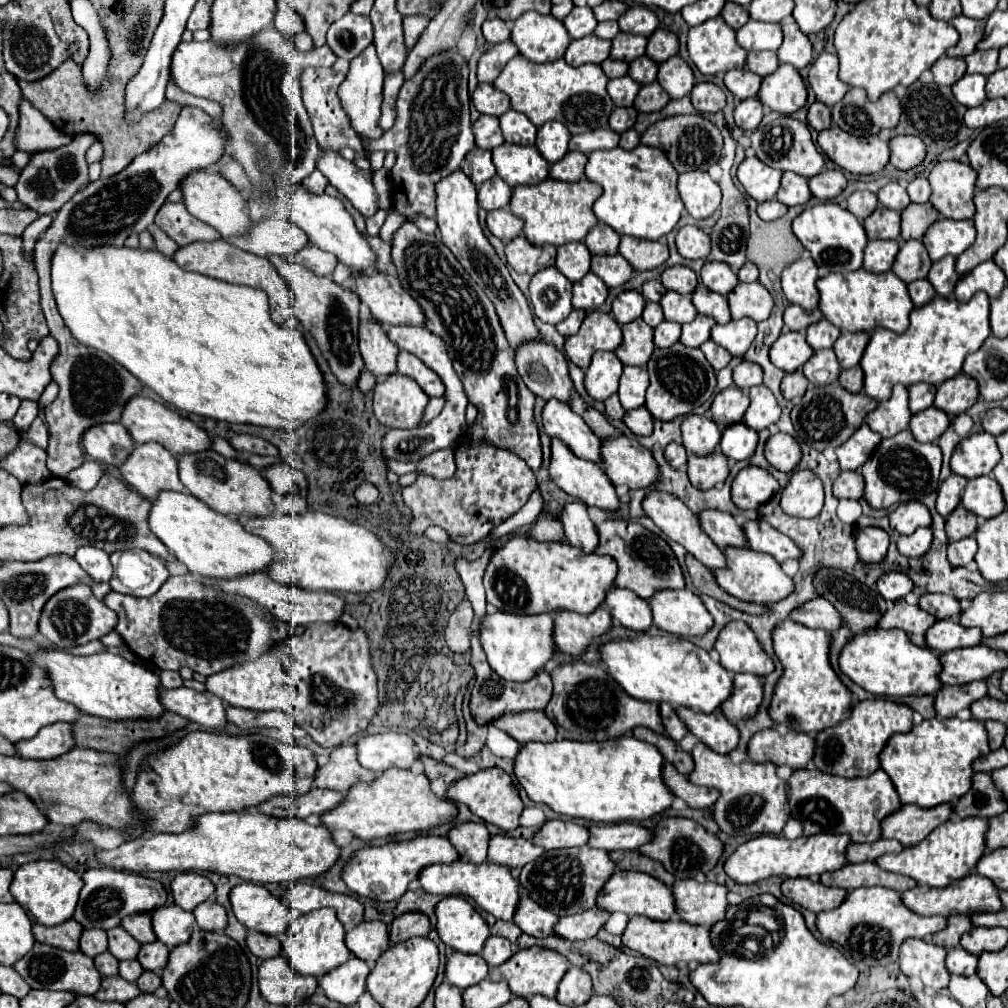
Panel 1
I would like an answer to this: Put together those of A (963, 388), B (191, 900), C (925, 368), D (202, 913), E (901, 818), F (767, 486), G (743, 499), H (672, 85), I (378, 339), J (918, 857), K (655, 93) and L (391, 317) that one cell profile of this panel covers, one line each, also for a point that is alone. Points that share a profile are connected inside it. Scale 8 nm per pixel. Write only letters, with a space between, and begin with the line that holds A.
A
B
C
D
E
F G
H
I
J
K
L

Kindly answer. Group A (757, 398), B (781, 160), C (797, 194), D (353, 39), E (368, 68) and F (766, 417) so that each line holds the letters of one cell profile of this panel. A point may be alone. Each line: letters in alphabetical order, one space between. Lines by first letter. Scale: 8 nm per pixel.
A F
B
C
D
E

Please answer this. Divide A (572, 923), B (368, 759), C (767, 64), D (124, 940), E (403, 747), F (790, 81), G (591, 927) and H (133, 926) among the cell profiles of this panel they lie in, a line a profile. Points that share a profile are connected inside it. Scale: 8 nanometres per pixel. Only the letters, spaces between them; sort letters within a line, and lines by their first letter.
A G
B E
C
D
F
H

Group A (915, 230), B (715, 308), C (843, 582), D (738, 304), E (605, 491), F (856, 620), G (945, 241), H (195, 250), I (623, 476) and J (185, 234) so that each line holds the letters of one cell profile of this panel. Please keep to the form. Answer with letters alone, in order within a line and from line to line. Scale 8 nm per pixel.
A
B
C F
D
E
G
H
I
J

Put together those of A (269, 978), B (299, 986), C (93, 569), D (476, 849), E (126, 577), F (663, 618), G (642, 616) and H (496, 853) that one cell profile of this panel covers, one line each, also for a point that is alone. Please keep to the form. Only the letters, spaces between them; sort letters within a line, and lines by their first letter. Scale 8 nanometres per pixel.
A B
C
D
E
F
G
H

